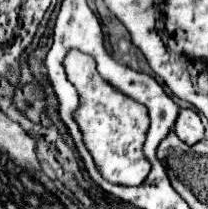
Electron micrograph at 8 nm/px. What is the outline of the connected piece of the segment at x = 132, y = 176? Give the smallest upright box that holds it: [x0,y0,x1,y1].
[64,50,152,186]

